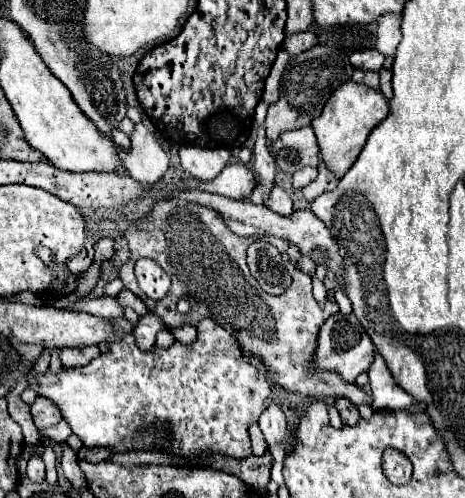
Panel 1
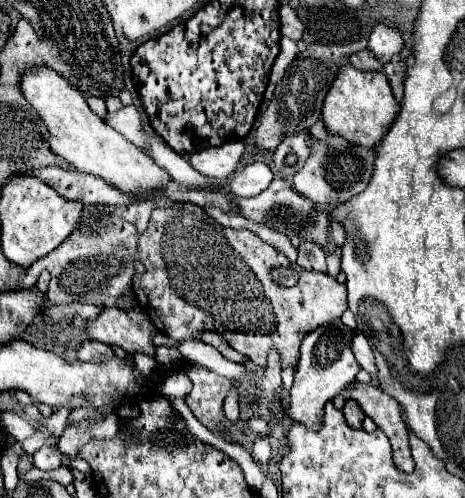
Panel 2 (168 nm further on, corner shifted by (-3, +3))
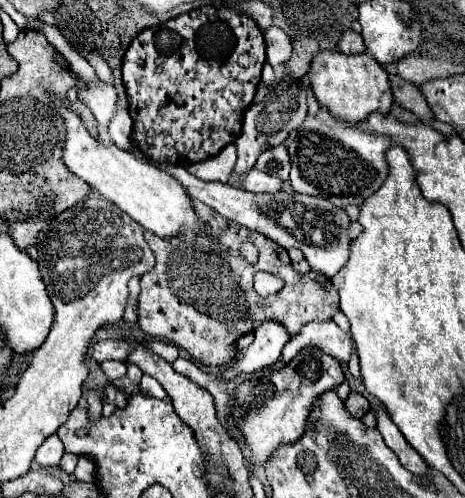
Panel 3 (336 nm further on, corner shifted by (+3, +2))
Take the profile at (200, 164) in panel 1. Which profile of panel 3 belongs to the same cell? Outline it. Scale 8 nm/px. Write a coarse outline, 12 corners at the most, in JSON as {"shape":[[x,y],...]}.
{"shape":[[236,147],[190,165],[188,173],[202,181],[226,183]]}

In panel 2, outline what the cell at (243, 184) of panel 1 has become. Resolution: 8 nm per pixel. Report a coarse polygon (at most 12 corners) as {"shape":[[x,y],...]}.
{"shape":[[264,162],[240,166],[228,182],[234,196],[250,198],[266,190],[272,170]]}

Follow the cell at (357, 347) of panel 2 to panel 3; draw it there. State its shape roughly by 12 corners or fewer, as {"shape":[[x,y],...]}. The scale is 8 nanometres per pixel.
{"shape":[[310,321],[282,351],[318,347],[346,363],[354,341],[334,321]]}

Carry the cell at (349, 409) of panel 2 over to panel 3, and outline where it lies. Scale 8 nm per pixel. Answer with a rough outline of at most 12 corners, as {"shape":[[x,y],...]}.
{"shape":[[350,393],[348,413],[362,419],[370,411],[368,399],[360,393]]}

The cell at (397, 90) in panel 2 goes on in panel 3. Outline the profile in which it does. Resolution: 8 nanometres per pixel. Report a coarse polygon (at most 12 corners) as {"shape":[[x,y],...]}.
{"shape":[[392,75],[394,101],[420,121],[434,119],[424,95],[414,83]]}

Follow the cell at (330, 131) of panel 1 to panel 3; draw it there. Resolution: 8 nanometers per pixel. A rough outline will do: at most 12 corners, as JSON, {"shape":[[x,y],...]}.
{"shape":[[366,51],[316,53],[308,71],[320,105],[360,123],[394,101]]}

